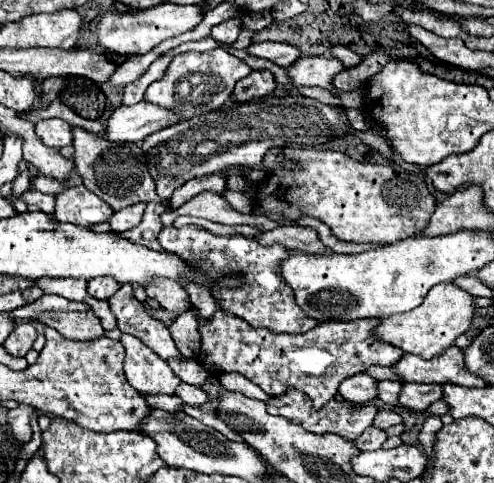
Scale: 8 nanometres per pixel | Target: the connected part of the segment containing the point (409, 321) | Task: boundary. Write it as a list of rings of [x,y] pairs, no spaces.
[[[436,284],[416,310],[392,314],[392,318],[380,318],[380,324],[376,326],[376,330],[372,330],[372,334],[376,334],[376,338],[380,338],[382,342],[388,342],[408,354],[416,354],[428,360],[444,352],[448,346],[454,344],[458,334],[468,330],[474,310],[476,308],[468,292],[464,292],[456,284]]]

